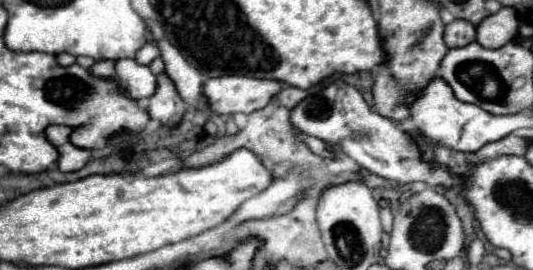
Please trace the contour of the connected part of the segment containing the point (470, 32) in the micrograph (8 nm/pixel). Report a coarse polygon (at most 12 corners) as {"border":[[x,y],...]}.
{"border":[[462,19],[446,25],[444,41],[450,49],[474,41],[476,29]]}

